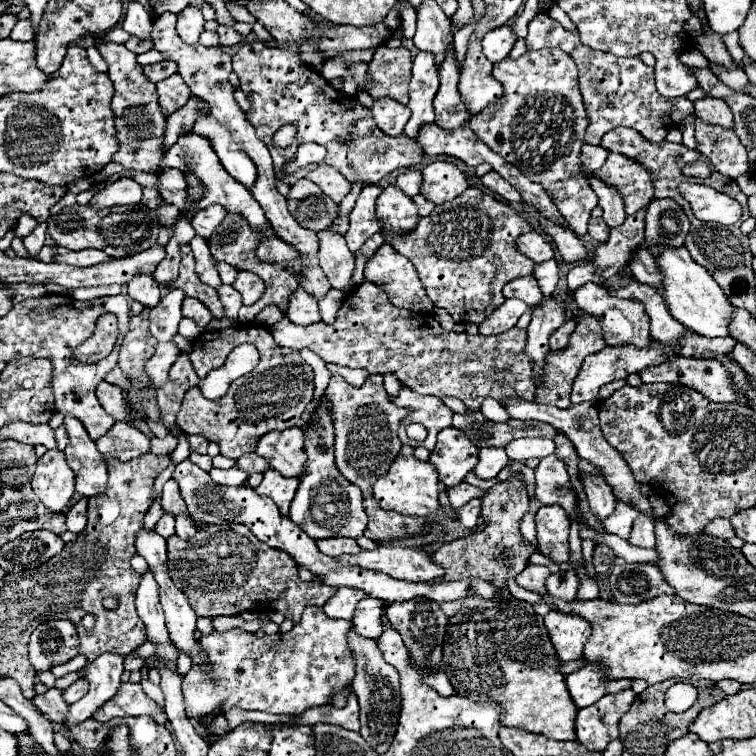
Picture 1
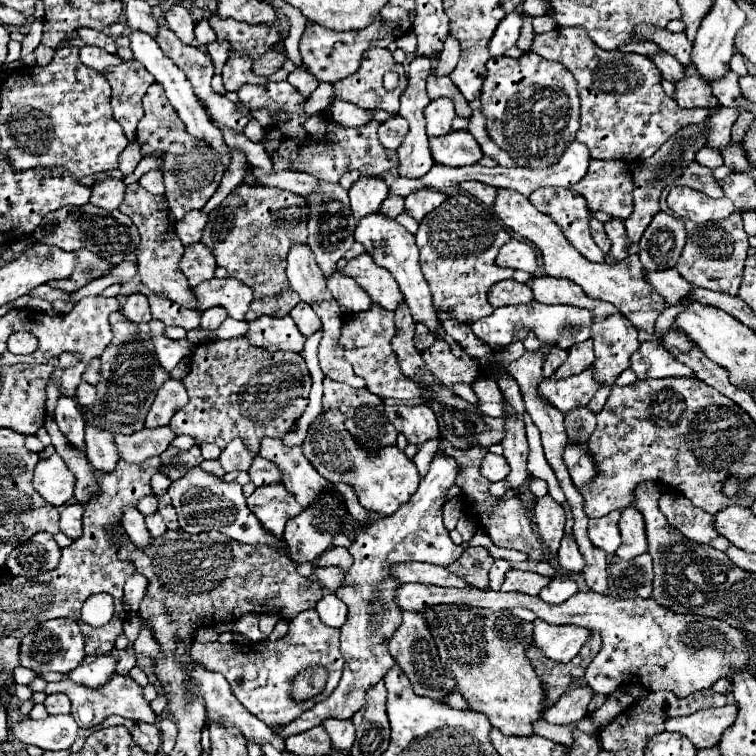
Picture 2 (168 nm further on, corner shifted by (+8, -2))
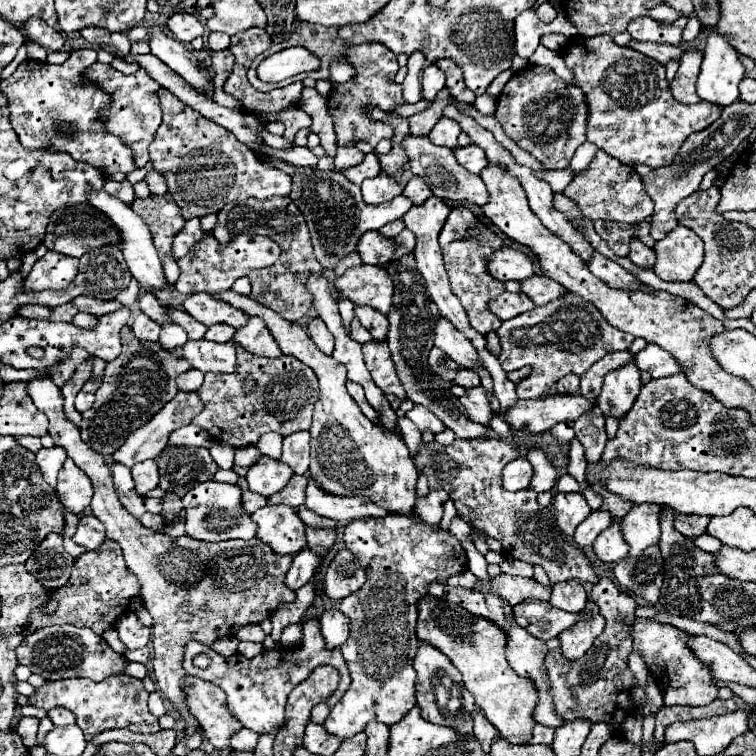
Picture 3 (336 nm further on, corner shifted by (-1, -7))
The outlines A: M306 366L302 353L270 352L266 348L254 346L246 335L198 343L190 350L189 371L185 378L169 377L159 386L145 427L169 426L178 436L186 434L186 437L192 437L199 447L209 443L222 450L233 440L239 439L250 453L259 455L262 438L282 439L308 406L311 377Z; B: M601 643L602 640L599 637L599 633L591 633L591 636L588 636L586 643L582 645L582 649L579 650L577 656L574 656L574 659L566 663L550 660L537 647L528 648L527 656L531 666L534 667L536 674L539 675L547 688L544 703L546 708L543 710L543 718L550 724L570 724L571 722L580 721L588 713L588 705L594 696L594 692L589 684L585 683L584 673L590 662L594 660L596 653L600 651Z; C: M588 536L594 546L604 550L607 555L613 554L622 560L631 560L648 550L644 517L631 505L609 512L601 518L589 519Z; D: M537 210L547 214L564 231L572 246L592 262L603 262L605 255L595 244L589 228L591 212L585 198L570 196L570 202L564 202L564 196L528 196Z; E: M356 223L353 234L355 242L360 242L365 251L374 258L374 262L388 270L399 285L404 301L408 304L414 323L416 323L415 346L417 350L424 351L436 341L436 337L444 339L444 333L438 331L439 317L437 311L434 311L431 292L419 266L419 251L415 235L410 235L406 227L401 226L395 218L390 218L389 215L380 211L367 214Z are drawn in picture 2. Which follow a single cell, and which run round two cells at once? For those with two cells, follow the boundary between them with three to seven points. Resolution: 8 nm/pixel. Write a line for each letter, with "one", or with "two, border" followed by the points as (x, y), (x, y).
A: two, border (182, 380), (188, 394), (188, 400), (169, 420), (169, 425)
B: two, border (584, 683), (573, 680), (555, 702), (546, 708)
C: two, border (622, 509), (618, 521), (620, 543), (615, 549), (615, 554)
D: one
E: two, border (416, 323), (420, 322), (435, 337)

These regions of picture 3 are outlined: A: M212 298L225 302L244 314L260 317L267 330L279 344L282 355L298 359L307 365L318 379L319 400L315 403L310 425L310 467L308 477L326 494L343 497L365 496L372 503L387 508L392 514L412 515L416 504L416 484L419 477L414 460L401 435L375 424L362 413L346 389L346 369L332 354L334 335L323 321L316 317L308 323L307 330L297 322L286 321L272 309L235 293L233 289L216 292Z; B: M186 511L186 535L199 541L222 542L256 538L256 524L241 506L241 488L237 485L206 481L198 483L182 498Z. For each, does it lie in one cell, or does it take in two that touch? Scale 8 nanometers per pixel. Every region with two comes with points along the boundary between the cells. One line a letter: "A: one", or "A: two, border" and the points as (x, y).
A: two, border (307, 330), (308, 336), (314, 345), (321, 352), (331, 356)
B: one

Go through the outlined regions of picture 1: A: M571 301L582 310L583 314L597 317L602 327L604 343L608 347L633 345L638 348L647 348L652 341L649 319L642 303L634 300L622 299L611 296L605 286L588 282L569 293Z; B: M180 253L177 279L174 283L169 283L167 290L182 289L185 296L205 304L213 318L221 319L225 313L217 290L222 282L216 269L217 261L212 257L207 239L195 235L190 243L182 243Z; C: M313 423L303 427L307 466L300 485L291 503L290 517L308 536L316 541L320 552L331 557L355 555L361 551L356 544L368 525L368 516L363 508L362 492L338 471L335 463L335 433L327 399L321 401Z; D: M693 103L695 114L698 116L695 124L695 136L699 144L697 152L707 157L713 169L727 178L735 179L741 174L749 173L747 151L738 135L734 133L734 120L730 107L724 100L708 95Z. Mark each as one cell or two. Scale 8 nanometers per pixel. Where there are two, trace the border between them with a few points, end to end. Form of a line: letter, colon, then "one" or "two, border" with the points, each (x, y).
A: one
B: two, border (190, 243), (194, 259), (194, 270), (197, 277), (216, 291)
C: two, border (354, 539), (336, 536), (325, 537), (316, 541)
D: two, border (697, 119), (700, 118), (707, 123), (732, 128)

